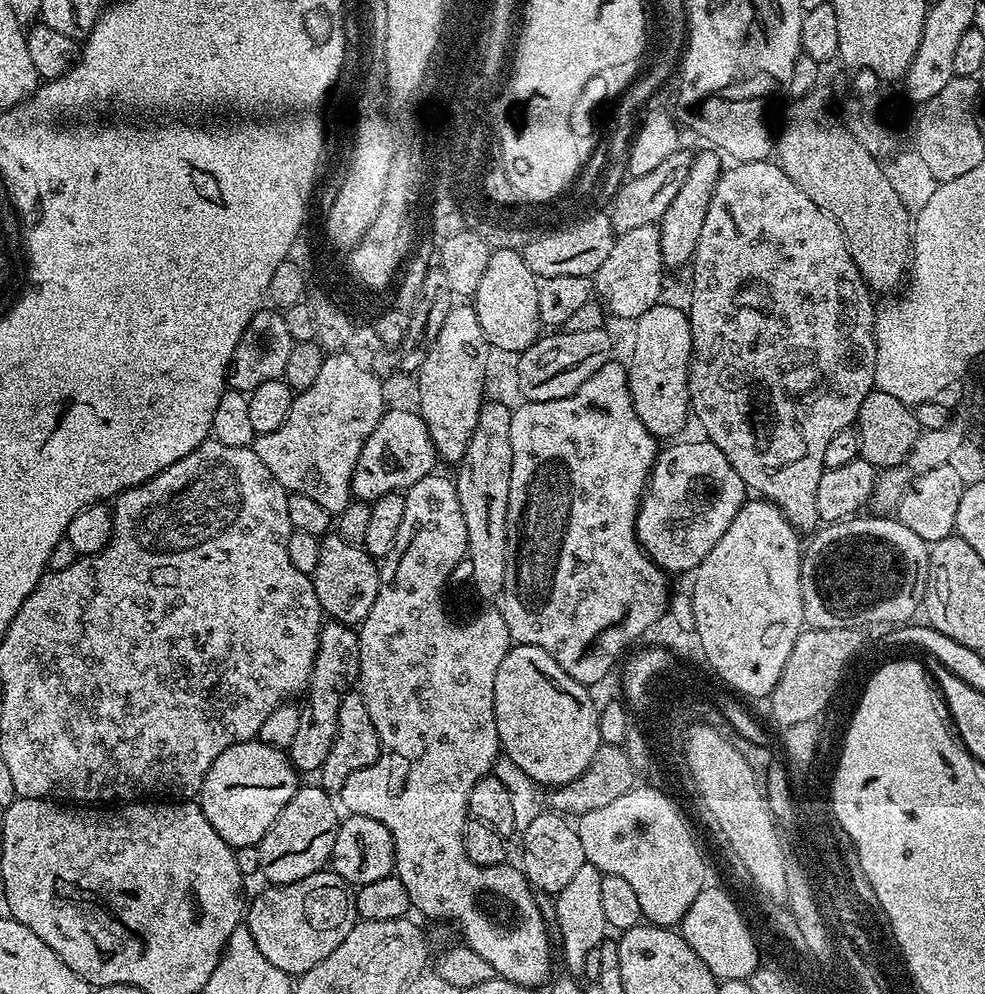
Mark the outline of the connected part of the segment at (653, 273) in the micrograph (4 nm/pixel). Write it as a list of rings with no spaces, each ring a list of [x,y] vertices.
[[[640,228],[619,233],[606,261],[602,262],[593,273],[593,289],[595,295],[604,304],[605,309],[628,322],[638,317],[659,303],[662,292],[662,274],[664,274],[661,246],[658,234],[652,228]]]

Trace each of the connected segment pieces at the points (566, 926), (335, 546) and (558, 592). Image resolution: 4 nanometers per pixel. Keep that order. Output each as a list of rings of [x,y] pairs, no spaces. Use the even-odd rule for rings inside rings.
[[[585,862],[580,866],[572,881],[554,896],[554,914],[562,940],[562,958],[565,971],[577,978],[583,977],[586,957],[590,950],[597,948],[605,939],[608,932],[605,914],[602,907],[601,878],[603,873]]]
[[[335,534],[321,539],[318,566],[314,566],[311,578],[320,611],[339,624],[363,624],[366,614],[370,614],[370,606],[374,606],[374,598],[378,598],[380,570],[377,561],[359,543],[351,544]]]
[[[616,358],[609,360],[574,394],[566,398],[558,398],[550,402],[520,402],[512,408],[510,418],[510,450],[512,451],[512,469],[510,470],[510,502],[508,503],[508,541],[506,542],[506,582],[502,597],[502,611],[506,618],[506,626],[510,630],[513,641],[518,644],[538,646],[574,678],[574,682],[585,686],[593,686],[604,680],[617,667],[620,654],[631,640],[636,640],[647,628],[652,628],[660,620],[660,615],[669,611],[670,591],[668,592],[669,573],[655,564],[644,553],[644,547],[636,537],[636,511],[640,509],[640,497],[644,495],[644,487],[648,485],[648,476],[652,472],[652,464],[656,461],[658,440],[642,426],[642,422],[634,406],[628,385],[628,370]]]

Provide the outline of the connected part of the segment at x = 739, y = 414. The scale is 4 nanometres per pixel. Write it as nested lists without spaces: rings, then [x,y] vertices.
[[[771,159],[755,160],[754,162],[736,162],[731,165],[733,168],[725,167],[721,171],[718,182],[714,186],[714,194],[710,198],[710,206],[706,210],[706,222],[702,222],[702,234],[698,234],[698,246],[694,250],[690,261],[690,269],[692,268],[692,301],[686,304],[688,321],[692,323],[692,363],[688,365],[688,402],[690,405],[691,415],[694,420],[704,427],[703,435],[710,442],[714,442],[714,446],[718,446],[718,450],[722,450],[722,454],[726,454],[726,459],[730,462],[730,466],[734,466],[734,470],[738,470],[738,478],[742,478],[745,489],[749,493],[755,494],[757,497],[768,500],[774,506],[780,508],[780,513],[786,517],[792,524],[792,527],[801,534],[812,534],[816,532],[818,525],[821,523],[818,507],[817,507],[817,487],[818,480],[822,477],[827,458],[827,446],[830,440],[836,434],[844,429],[851,429],[856,422],[856,414],[862,404],[862,398],[866,394],[870,394],[874,390],[876,383],[876,310],[877,305],[872,304],[874,299],[873,293],[860,276],[858,266],[852,261],[852,255],[848,252],[848,247],[844,241],[842,230],[838,226],[838,222],[834,222],[834,218],[830,218],[830,214],[826,214],[818,206],[814,206],[814,202],[810,202],[810,198],[806,198],[806,194],[802,194],[802,190],[798,190],[798,186],[794,182],[790,182],[788,175],[781,170],[779,163],[773,162]]]

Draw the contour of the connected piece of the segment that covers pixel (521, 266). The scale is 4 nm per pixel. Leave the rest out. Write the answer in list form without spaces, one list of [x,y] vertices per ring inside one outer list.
[[[498,248],[493,251],[490,262],[486,262],[486,275],[478,286],[474,297],[474,307],[478,314],[478,322],[482,326],[482,334],[486,334],[489,345],[500,352],[525,352],[541,335],[542,325],[538,314],[538,277],[526,266],[523,255],[514,248]]]

